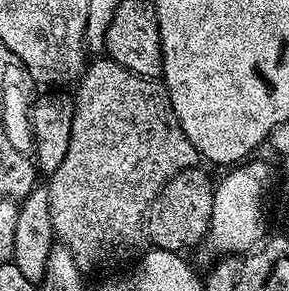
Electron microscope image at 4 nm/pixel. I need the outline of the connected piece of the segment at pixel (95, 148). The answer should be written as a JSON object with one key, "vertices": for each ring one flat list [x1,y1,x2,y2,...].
{"vertices":[[102,60,92,65,90,62,78,78,69,149,45,185,54,236,70,251,81,271,134,262,145,249,145,218,151,202,170,177,201,161,199,152,181,131,162,80,142,77,113,60]]}

